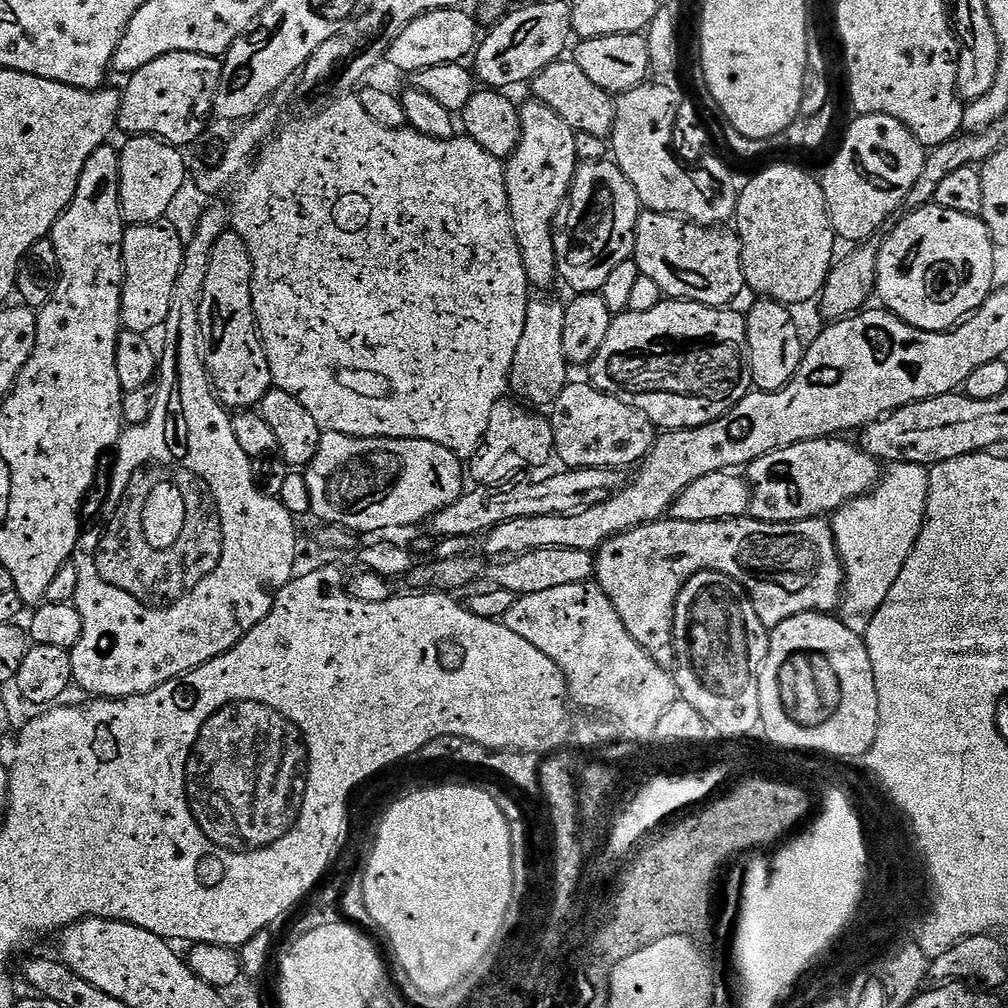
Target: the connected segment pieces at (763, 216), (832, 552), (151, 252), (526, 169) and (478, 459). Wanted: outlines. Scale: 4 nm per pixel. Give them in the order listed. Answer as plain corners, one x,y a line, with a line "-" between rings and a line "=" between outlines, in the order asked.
776,164
773,168
758,173
744,189
739,189
734,228
740,238
744,283
757,292
757,297
776,300
785,306
804,304
807,300
815,301
819,297
828,271
833,268
838,256
838,237
830,222
824,185
817,177
815,180
810,173
803,172
792,164
=
815,516
798,522
762,522
751,518
738,520
715,520
714,522
682,522
671,518
661,518
653,524
643,524
629,532
611,536
594,553
594,580
610,598
622,626
630,630
630,638
658,662
658,666
671,669
676,662
672,652
672,614
680,591
691,576
700,572
721,572
748,591
750,602
763,622
771,630
778,627
786,618
794,618
807,612
832,614
839,609
844,586
844,567
836,552
832,525
827,519
=
168,222
155,224
133,224
125,227
122,254
124,255
124,293
120,307
120,319
123,327
129,332
137,332
143,336
152,334
152,331
163,329
166,317
170,315
170,302
174,298
174,282
178,282
178,274
182,270
185,237
180,237
176,228
171,228
=
535,98
529,101
529,104
519,105
520,141
505,163
504,177
514,238
522,254
528,283
536,289
558,280
554,229
565,207
578,161
574,150
576,133
572,128
566,126
566,122
562,122
560,115
550,110
550,106
=
512,398
499,400
490,412
487,434
479,450
469,459
468,476
475,485
494,485
505,481
508,475
521,471
522,463
530,462
538,468
552,458
554,449
553,428
551,421
528,412
519,401

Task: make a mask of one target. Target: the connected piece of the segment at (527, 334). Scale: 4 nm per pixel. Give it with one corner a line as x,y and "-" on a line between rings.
533,297
527,306
526,325
511,363
509,389
519,400
538,406
553,405
569,383
570,365
565,358
562,331
565,330
565,305
550,298

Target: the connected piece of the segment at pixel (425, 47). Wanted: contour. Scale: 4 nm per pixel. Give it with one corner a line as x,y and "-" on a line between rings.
463,7
443,8
414,18
410,26
406,26
406,30
402,30
402,34
398,34
398,38
387,45
387,63
392,63
400,72
415,74
430,66
467,61
467,56
469,59
478,47
478,35
476,36
475,18
464,11

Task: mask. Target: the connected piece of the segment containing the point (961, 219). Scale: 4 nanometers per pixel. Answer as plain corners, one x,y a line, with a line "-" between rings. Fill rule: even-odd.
934,202
904,215
880,244
875,295
878,300
880,296
887,311
918,330
949,331
979,310
992,295
997,245
992,243
990,230
980,216
958,214

